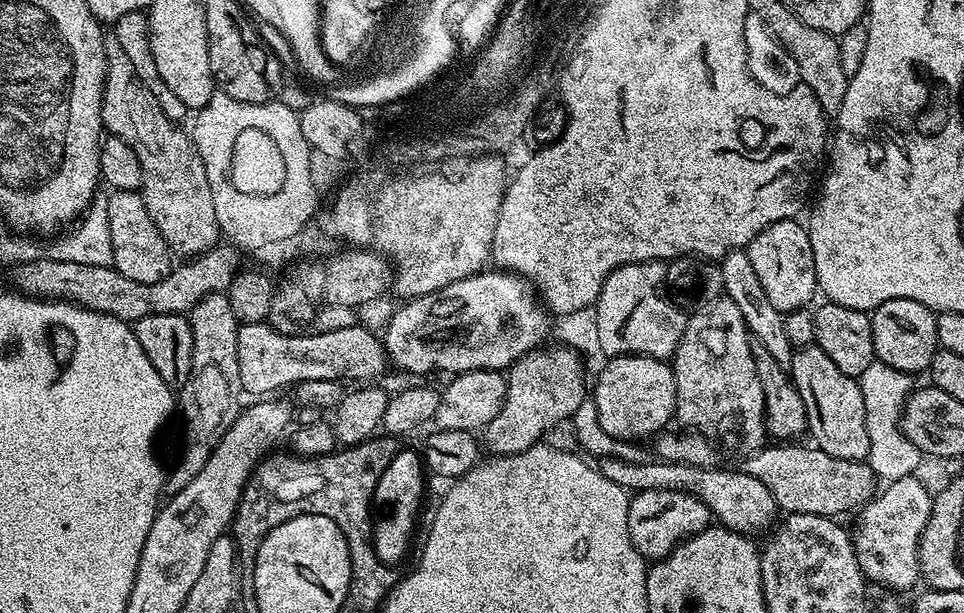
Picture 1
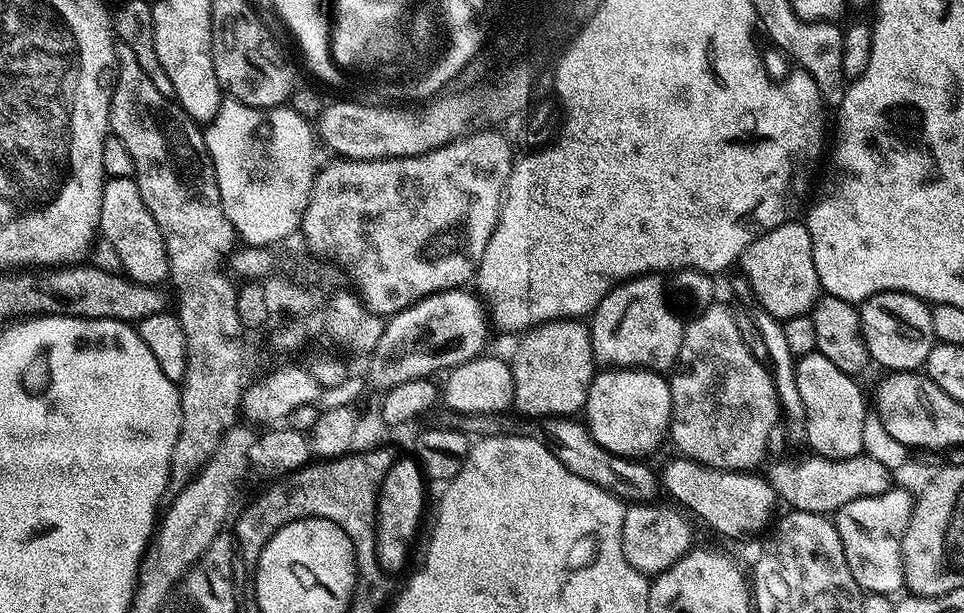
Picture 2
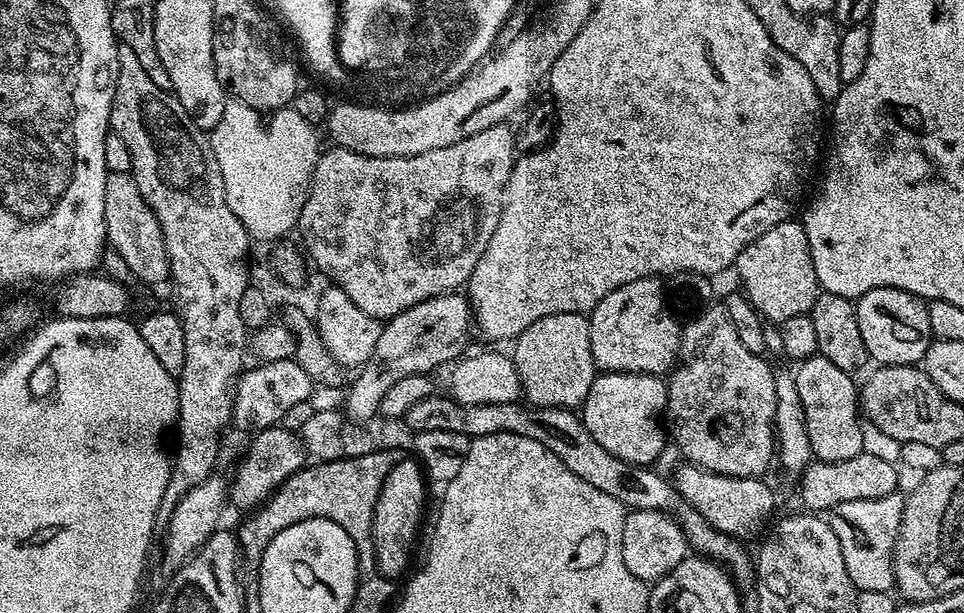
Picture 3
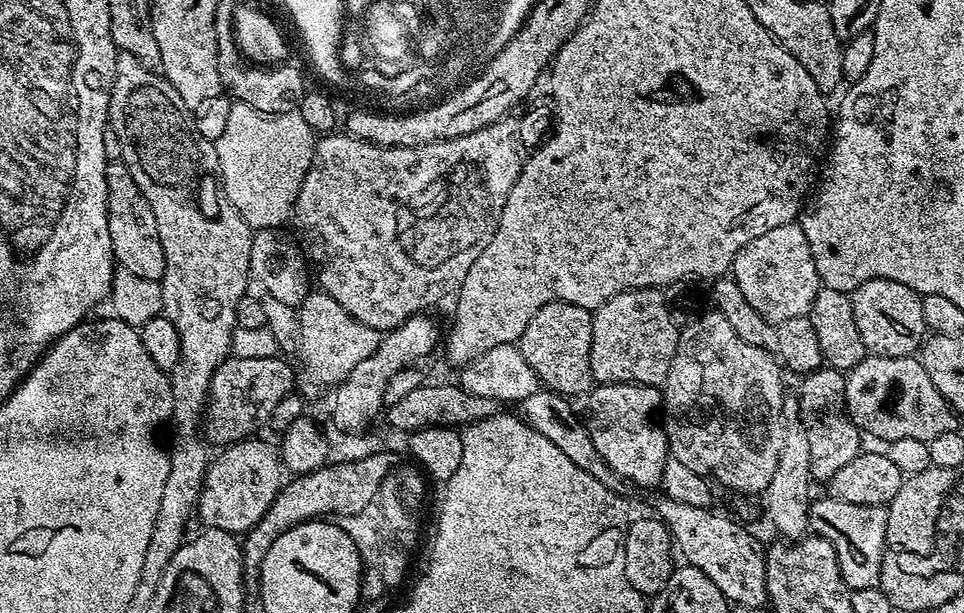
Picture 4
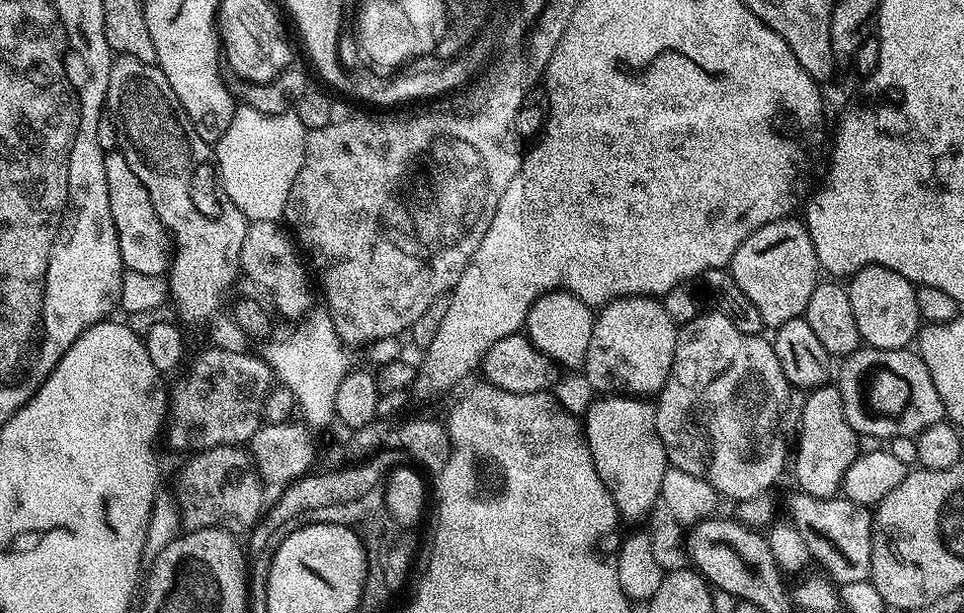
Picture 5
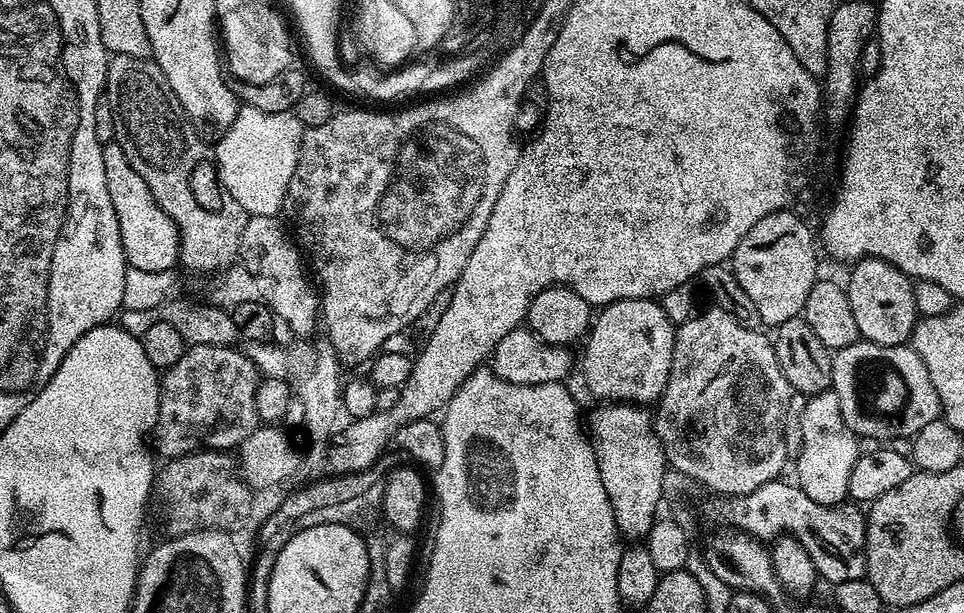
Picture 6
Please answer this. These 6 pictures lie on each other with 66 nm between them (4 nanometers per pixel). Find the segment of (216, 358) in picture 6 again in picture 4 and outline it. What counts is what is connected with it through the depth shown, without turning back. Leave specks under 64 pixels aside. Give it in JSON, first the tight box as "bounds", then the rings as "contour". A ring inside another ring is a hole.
{"bounds":[202,355,294,446],"contour":[[[229,355],[228,359],[218,366],[218,370],[214,370],[214,378],[210,382],[210,390],[208,391],[206,415],[202,420],[207,439],[213,445],[227,446],[236,443],[237,440],[247,440],[253,434],[259,433],[256,431],[260,427],[264,428],[269,423],[278,402],[282,402],[294,388],[294,368],[293,365],[291,368],[286,361],[288,360],[279,355],[266,358],[238,358]]]}

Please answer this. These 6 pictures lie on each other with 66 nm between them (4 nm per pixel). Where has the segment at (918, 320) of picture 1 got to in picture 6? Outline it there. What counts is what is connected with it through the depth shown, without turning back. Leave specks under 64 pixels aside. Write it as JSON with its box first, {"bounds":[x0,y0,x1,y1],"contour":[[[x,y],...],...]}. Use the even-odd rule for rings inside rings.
{"bounds":[846,258,918,346],"contour":[[[865,258],[851,265],[846,291],[854,322],[858,322],[861,337],[882,346],[908,344],[916,329],[918,313],[914,306],[913,281],[902,270],[885,260]]]}

